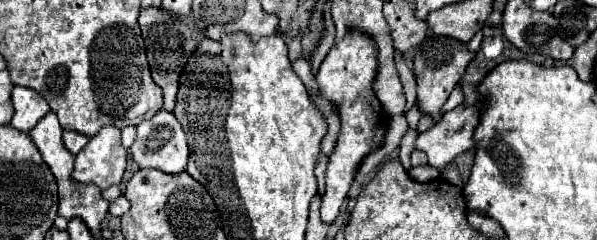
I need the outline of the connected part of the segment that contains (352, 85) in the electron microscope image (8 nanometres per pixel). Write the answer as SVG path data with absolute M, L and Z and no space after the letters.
M358 28L348 30L340 42L334 42L316 74L320 98L328 100L338 110L340 118L338 140L334 144L332 154L328 156L326 192L322 196L322 220L328 224L336 220L362 160L384 144L390 118L374 92L376 76L378 76L378 46L366 32Z

